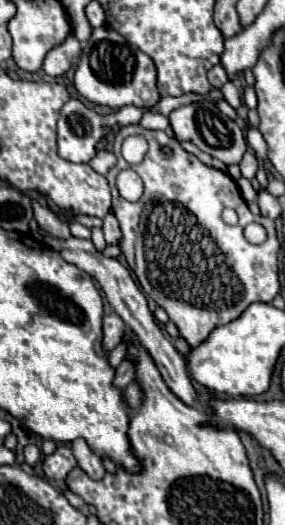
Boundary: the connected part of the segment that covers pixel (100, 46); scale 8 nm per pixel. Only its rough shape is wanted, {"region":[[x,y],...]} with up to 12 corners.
{"region":[[96,28],[74,72],[86,100],[158,102],[152,58]]}

